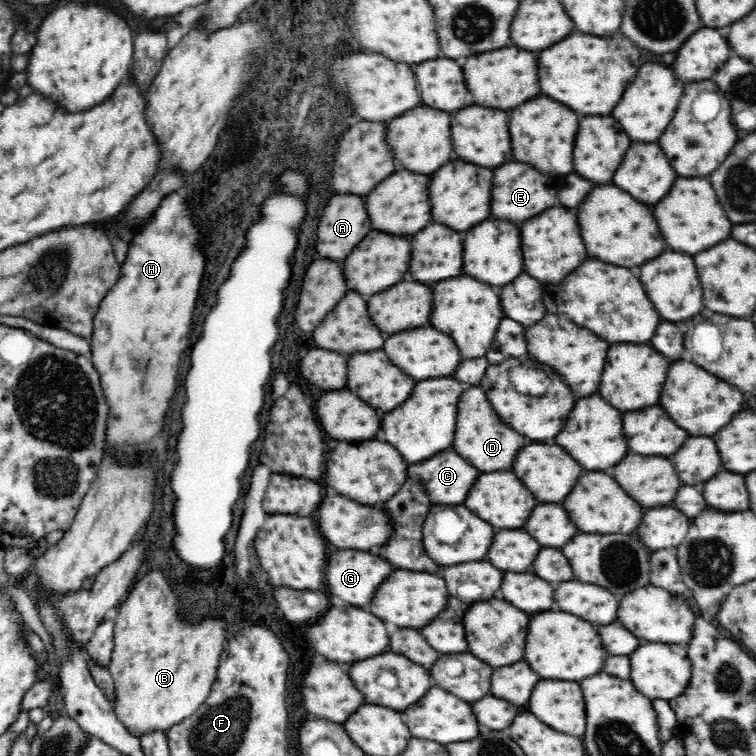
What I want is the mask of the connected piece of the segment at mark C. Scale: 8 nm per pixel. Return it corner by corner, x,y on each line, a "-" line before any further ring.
452,450
440,452
418,466
408,466
408,476
422,484
432,504
462,504
478,474

